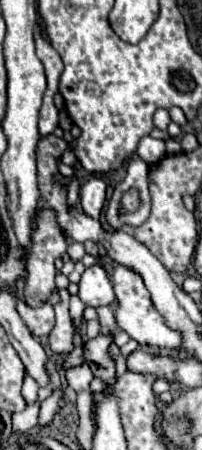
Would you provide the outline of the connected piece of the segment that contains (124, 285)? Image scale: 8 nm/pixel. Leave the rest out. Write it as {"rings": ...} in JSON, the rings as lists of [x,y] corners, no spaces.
{"rings":[[[116,266],[114,274],[112,274],[112,282],[114,282],[116,300],[118,300],[116,322],[118,322],[120,330],[124,330],[130,338],[138,340],[140,344],[148,344],[148,346],[156,346],[156,348],[180,348],[180,334],[176,334],[176,330],[170,330],[168,326],[164,326],[164,320],[160,318],[160,314],[156,312],[156,308],[150,300],[150,292],[146,290],[142,278],[136,272],[132,272],[124,266]]]}

